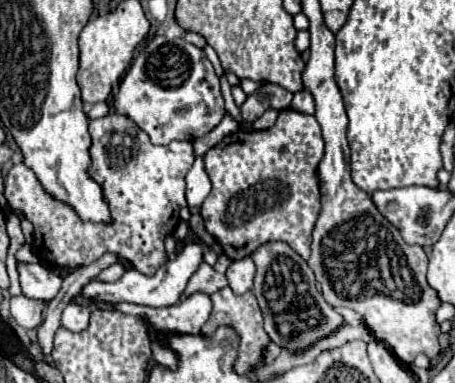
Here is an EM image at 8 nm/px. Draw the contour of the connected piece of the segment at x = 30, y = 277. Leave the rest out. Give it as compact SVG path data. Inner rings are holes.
M18 263L18 273L20 273L22 293L28 299L50 303L60 291L62 279L56 273L42 267L40 263L34 263L34 265Z

